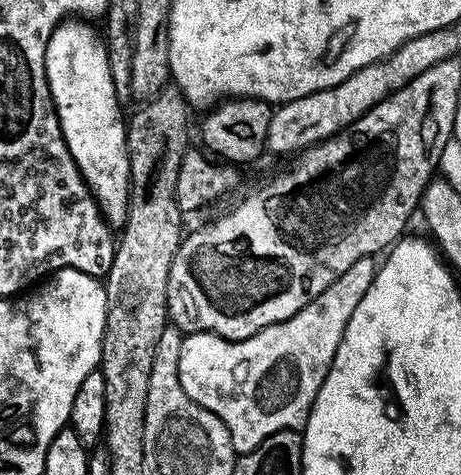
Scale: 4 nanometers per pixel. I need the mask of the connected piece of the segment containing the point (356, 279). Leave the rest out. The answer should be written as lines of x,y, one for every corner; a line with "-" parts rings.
373,257
356,260
344,276
340,276
316,300
312,300
296,316
286,322
277,322
251,338
233,342
218,334
187,333
180,344
180,384
184,392
196,404
200,404
208,412
212,412
224,423
230,433
230,439
238,454
246,454
256,448
268,436
281,430
301,431
305,427
310,406
320,392
320,384
330,371
332,360
336,356
336,348
344,336
344,328
348,328
348,320
352,320
352,312
356,312
356,304
364,300
364,292
374,279
376,262

